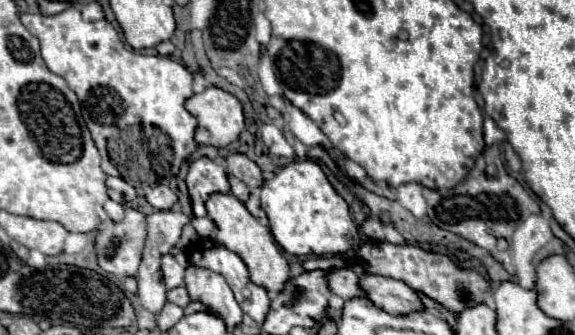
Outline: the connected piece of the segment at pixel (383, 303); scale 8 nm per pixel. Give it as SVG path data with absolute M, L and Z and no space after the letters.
M361 274L361 286L367 292L367 298L383 308L389 314L411 314L411 312L421 312L425 310L419 294L407 286L405 282L385 278L385 276L375 276L375 274Z

